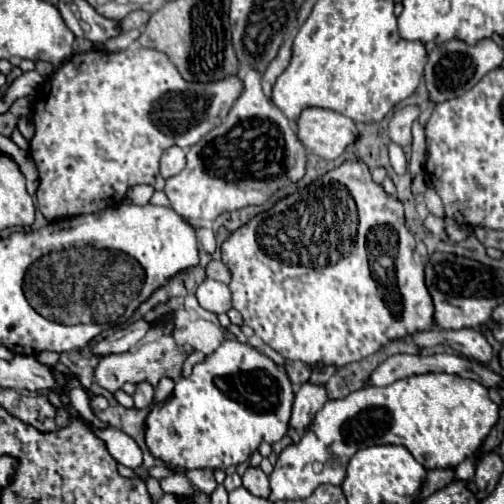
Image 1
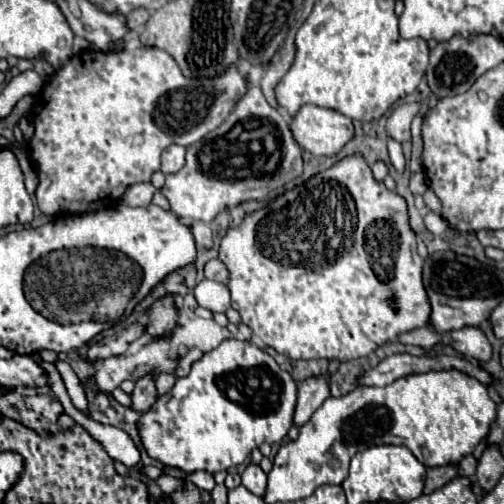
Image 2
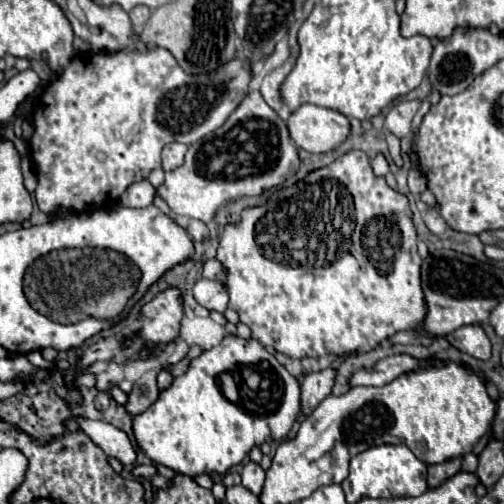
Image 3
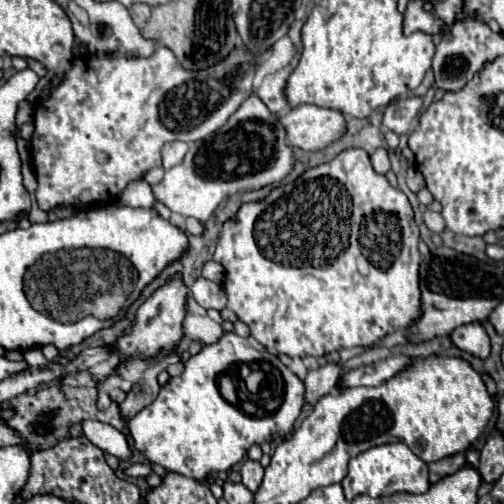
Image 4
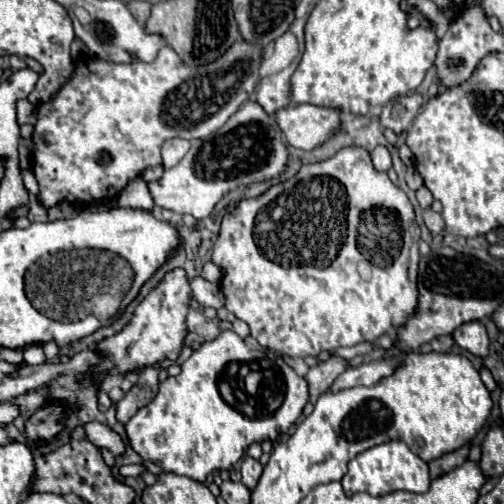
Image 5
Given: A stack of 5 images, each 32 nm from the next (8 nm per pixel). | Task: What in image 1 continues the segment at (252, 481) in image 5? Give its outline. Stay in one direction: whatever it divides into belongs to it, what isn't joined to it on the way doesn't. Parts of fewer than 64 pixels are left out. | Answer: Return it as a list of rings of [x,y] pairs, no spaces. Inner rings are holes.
[[[248,468],[246,474],[242,476],[242,486],[254,494],[254,496],[260,496],[260,498],[268,498],[268,476],[260,470],[260,468]]]

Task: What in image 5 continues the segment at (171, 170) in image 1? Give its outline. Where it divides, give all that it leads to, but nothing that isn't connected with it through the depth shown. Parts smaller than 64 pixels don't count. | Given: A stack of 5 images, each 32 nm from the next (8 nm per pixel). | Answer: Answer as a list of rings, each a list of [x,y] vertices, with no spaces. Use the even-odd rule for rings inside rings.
[[[180,138],[166,140],[164,146],[162,146],[164,168],[172,168],[172,166],[176,166],[176,164],[186,156],[188,148],[190,148],[190,142],[188,142],[188,140],[180,140]]]

